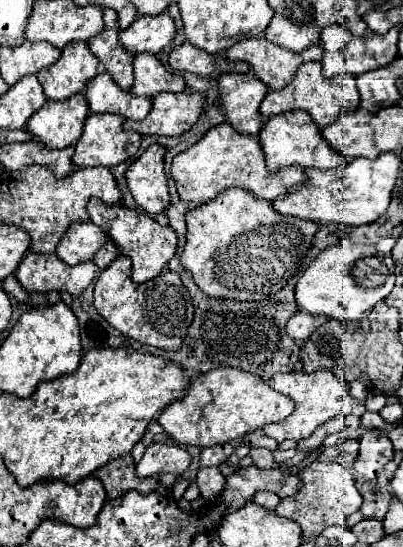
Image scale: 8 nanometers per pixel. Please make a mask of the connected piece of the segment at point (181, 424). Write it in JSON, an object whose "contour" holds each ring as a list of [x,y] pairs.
{"contour":[[[221,367],[199,375],[187,389],[183,399],[169,403],[161,415],[159,423],[167,435],[179,445],[213,447],[227,441],[237,441],[243,435],[261,429],[263,425],[283,421],[293,411],[293,403],[287,395],[275,393],[263,379],[241,371],[237,367]]]}

